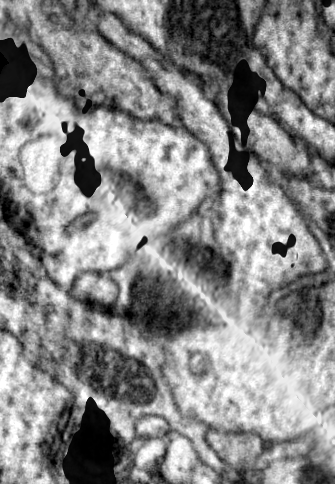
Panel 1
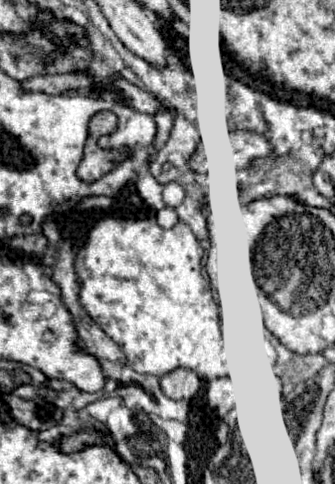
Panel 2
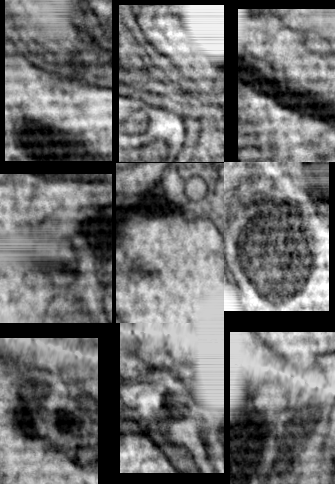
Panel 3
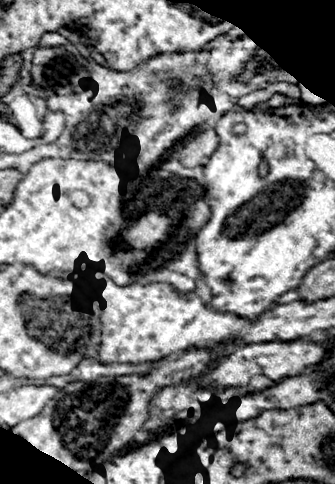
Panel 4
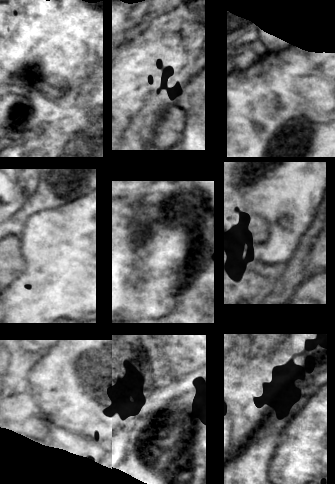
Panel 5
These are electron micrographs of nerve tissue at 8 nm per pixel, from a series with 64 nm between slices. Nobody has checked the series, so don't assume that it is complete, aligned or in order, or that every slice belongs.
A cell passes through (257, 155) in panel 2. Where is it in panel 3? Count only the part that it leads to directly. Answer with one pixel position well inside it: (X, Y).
(245, 155)

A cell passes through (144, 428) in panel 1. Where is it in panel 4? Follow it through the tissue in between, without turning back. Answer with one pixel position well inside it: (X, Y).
(52, 127)

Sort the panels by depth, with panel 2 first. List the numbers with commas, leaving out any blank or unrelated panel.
2, 3, 5, 4, 1

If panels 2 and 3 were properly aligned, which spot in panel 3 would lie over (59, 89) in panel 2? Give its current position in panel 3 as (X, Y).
(86, 80)

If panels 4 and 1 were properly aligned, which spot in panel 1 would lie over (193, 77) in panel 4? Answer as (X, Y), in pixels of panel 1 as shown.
(37, 324)

